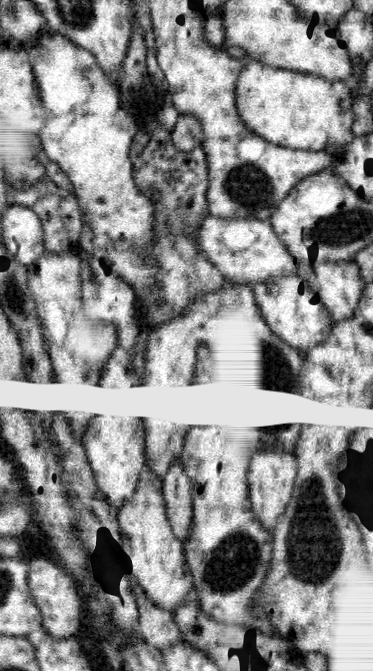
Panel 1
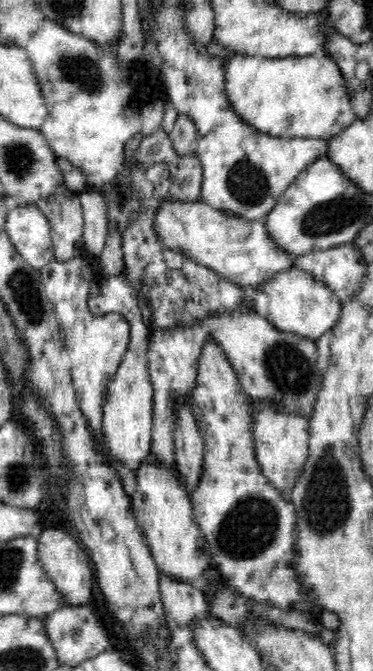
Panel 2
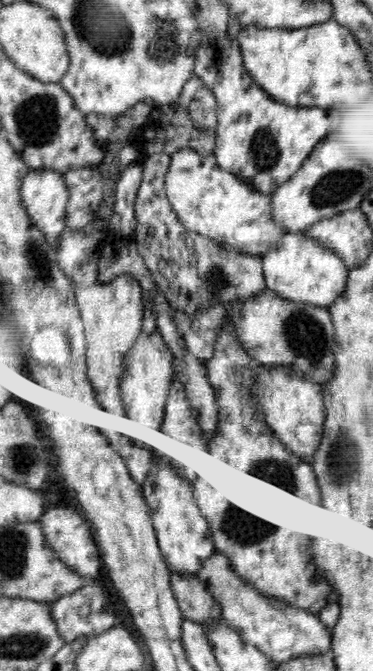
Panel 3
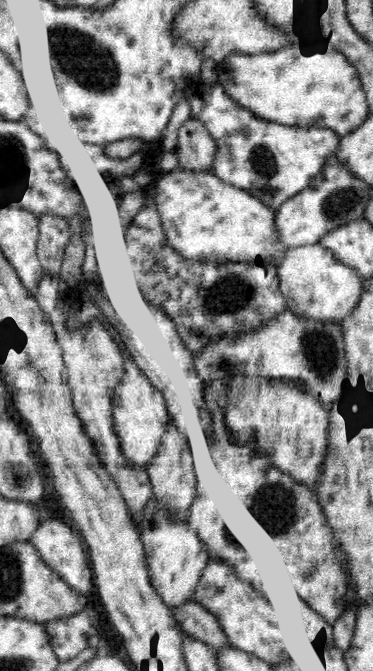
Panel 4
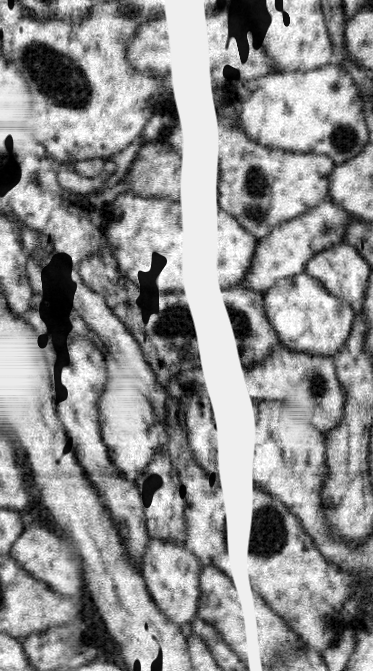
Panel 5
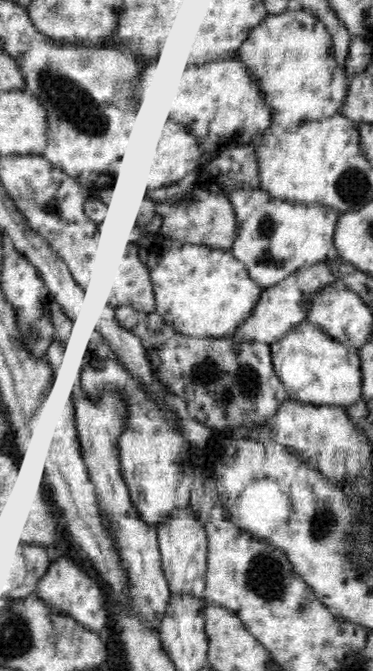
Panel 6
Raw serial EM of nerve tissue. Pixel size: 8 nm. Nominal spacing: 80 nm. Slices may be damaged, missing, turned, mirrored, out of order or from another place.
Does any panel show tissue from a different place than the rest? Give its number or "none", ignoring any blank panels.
none

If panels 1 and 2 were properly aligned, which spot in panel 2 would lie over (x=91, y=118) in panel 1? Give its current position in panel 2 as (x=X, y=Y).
(x=91, y=110)

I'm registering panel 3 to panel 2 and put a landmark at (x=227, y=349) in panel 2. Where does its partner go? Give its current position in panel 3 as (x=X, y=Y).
(x=241, y=317)

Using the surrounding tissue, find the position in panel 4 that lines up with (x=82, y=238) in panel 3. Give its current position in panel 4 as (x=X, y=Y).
(x=55, y=273)

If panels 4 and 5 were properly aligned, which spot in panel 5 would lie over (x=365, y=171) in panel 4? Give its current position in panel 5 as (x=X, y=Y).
(x=359, y=195)

